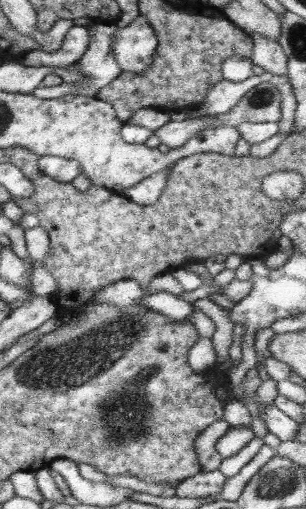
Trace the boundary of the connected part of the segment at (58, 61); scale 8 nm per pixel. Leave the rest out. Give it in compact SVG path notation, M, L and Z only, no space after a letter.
M73 25L64 36L62 47L54 53L34 49L20 57L25 66L50 66L65 68L72 66L84 55L89 47L89 30L87 26Z

